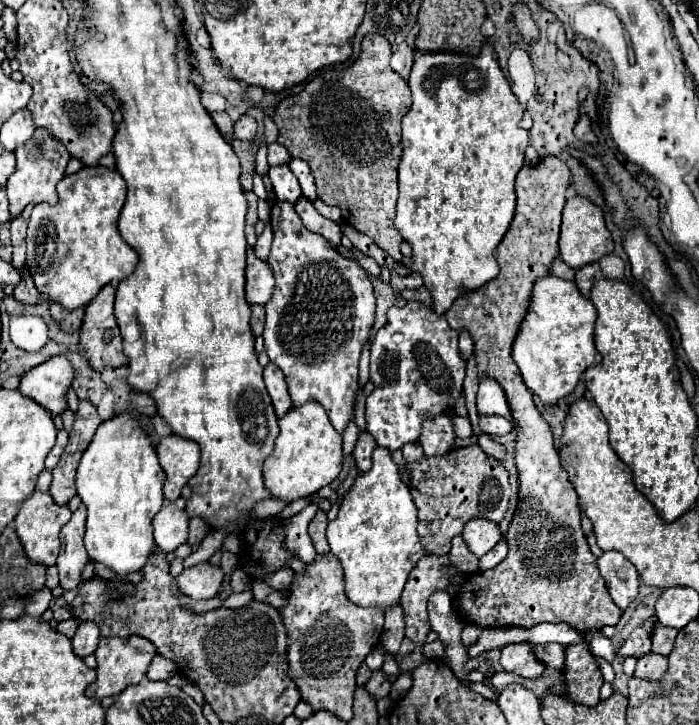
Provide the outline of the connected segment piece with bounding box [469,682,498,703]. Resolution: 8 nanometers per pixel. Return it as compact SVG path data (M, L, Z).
M470 682L469 687L471 688L471 690L480 693L483 697L497 703L498 694L496 694L496 692L486 683Z

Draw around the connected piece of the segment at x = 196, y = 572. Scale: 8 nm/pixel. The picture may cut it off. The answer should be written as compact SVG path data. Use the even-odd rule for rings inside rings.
M209 562L185 568L179 576L179 588L183 594L187 594L193 600L211 600L217 596L221 584L223 584L223 570L221 566L213 566Z

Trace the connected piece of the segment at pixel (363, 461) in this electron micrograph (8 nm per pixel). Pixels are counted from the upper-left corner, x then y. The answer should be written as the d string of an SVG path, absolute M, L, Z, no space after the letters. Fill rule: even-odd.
M365 432L359 434L359 440L357 440L355 450L353 450L353 458L355 458L355 462L357 462L359 474L371 470L371 454L373 454L375 446L377 446L377 444L375 444L375 440L371 438L371 434L365 434Z

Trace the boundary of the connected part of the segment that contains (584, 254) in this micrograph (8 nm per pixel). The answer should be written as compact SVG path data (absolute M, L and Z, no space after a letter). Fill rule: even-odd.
M579 196L569 198L565 208L563 208L563 224L561 224L561 236L559 236L559 256L561 256L561 260L569 268L579 270L581 266L597 262L599 258L607 256L611 252L613 252L613 240L611 240L611 234L605 226L603 210L587 198L579 198Z

